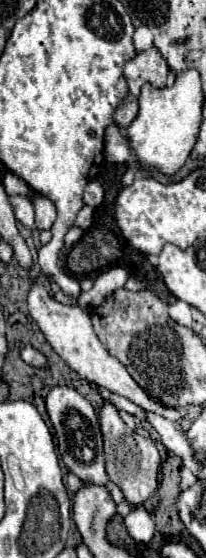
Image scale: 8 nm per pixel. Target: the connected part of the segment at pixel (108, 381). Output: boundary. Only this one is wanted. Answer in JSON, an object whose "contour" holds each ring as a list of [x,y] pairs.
{"contour":[[[33,285],[31,293],[29,293],[29,313],[33,317],[33,321],[37,323],[37,327],[43,331],[45,339],[51,343],[53,351],[81,377],[87,379],[99,387],[105,387],[117,395],[127,397],[129,401],[133,401],[135,405],[159,413],[169,421],[183,421],[183,413],[177,407],[167,407],[161,401],[157,401],[155,397],[149,397],[149,393],[145,393],[145,389],[141,389],[133,377],[127,373],[127,369],[107,353],[107,349],[101,345],[101,341],[97,339],[89,313],[85,309],[81,309],[79,305],[61,305],[57,301],[53,301],[53,297],[41,287],[41,285]]]}

